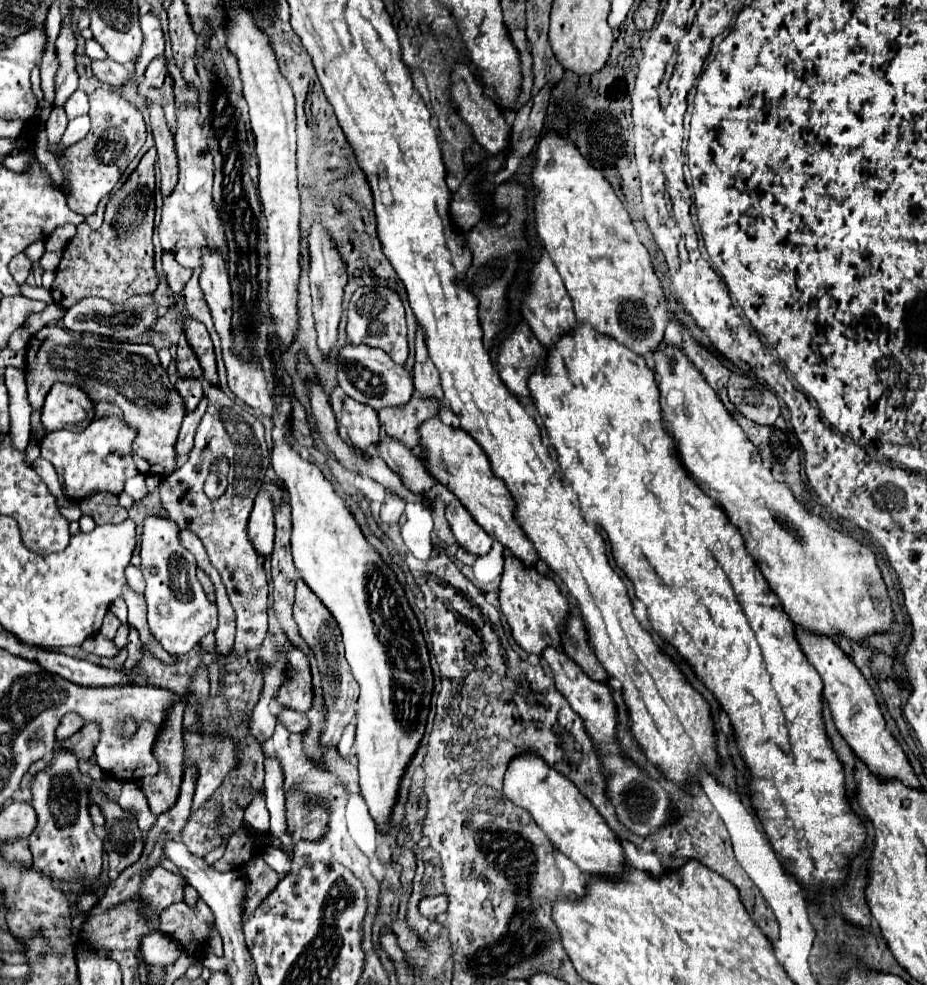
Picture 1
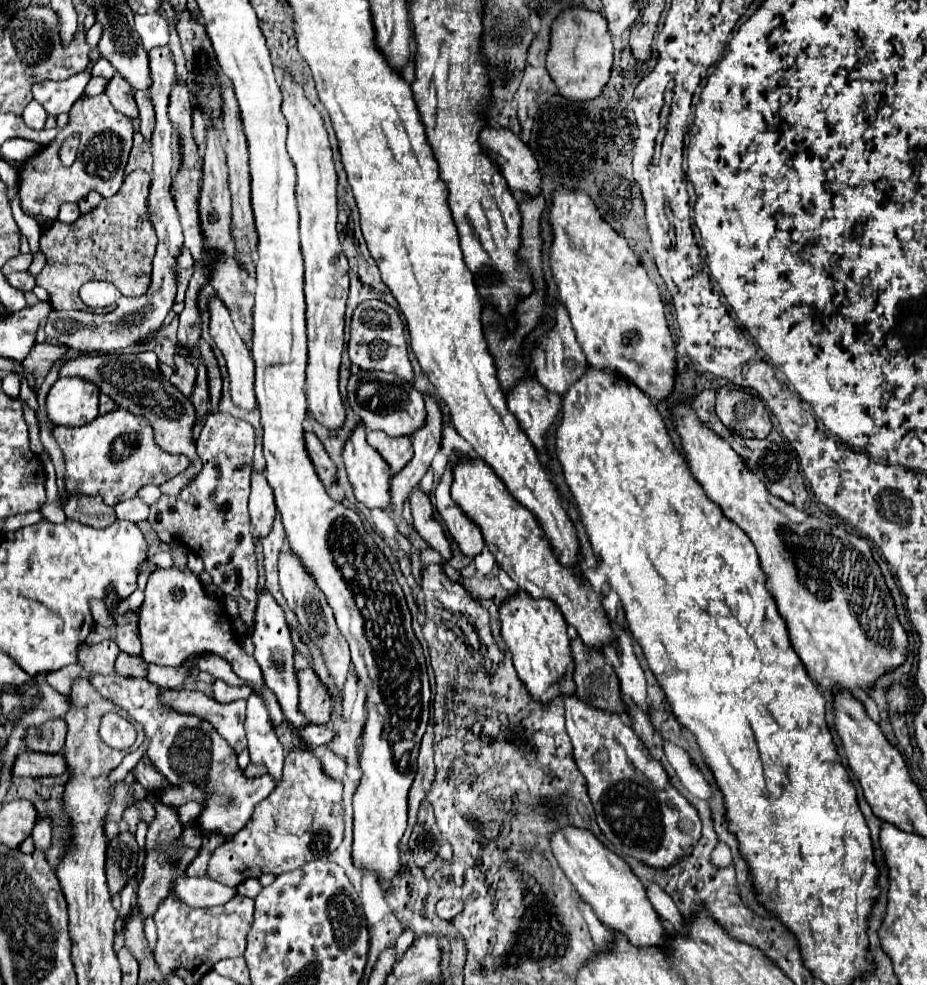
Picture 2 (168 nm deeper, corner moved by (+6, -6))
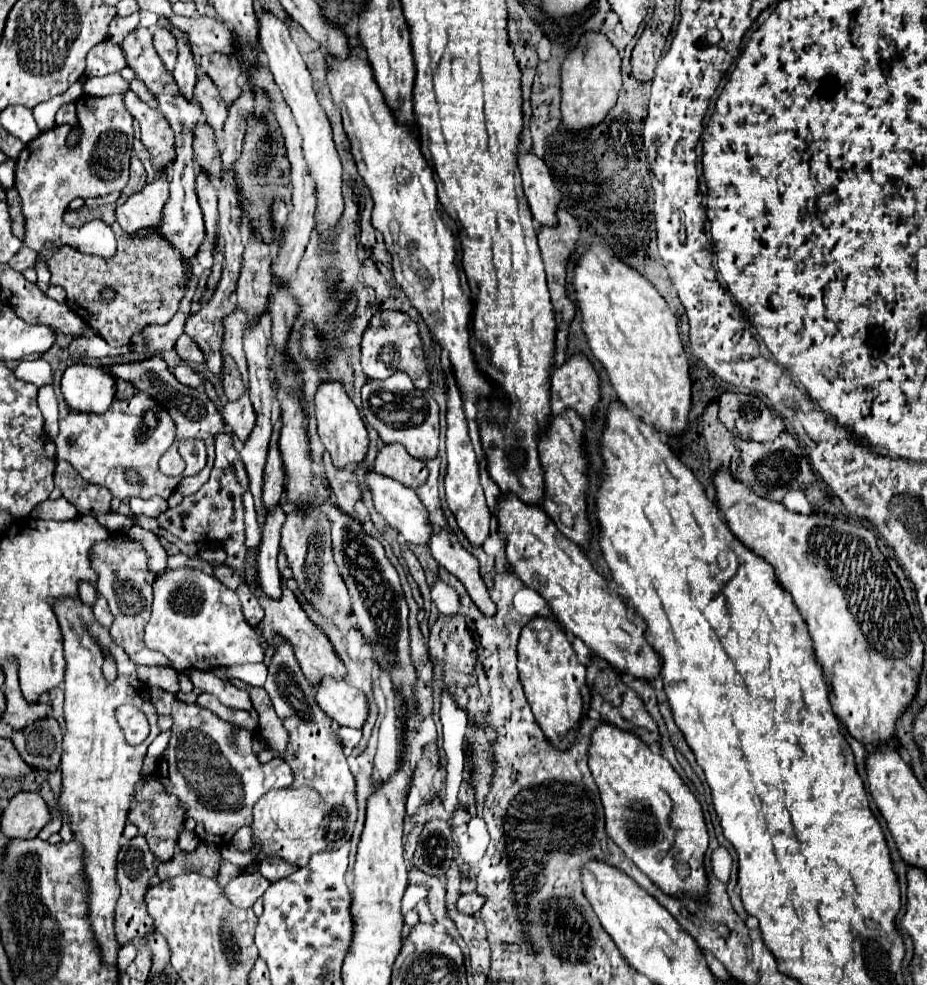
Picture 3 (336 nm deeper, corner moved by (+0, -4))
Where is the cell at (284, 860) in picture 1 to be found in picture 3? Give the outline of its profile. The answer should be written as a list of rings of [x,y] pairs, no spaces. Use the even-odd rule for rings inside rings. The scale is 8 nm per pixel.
[[[245,873],[241,877],[231,879],[231,883],[225,887],[225,893],[237,907],[249,909],[249,907],[253,907],[253,903],[257,899],[263,897],[267,887],[269,887],[269,881],[263,879],[263,875],[259,875],[259,873],[247,875]]]

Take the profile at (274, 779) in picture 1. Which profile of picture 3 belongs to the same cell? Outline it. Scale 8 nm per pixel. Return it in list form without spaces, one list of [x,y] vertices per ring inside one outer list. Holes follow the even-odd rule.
[[[175,569],[159,575],[153,583],[153,611],[145,627],[145,645],[155,649],[167,659],[171,659],[177,671],[183,669],[201,669],[213,671],[219,667],[233,667],[241,663],[259,663],[263,661],[263,647],[255,629],[245,621],[241,611],[241,601],[235,591],[227,589],[215,577],[197,571],[197,569]]]

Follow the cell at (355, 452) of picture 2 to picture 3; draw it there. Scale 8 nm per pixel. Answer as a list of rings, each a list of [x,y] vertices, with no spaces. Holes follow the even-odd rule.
[[[373,471],[367,473],[367,485],[373,493],[375,509],[387,519],[387,523],[397,533],[401,533],[407,539],[407,543],[411,543],[411,545],[427,545],[429,543],[431,533],[433,533],[433,525],[429,521],[429,513],[425,509],[425,505],[421,503],[421,499],[417,497],[417,493],[413,489],[403,487],[401,483],[395,483],[393,479],[387,479],[383,475],[375,475]]]

